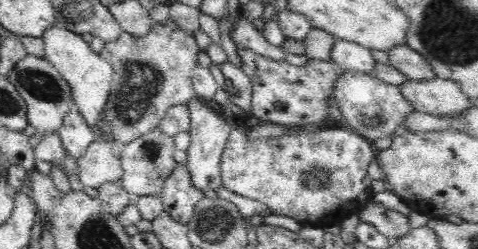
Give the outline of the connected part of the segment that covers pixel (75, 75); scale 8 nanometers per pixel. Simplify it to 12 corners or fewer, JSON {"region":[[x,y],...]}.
{"region":[[63,27],[44,34],[44,57],[70,84],[99,141],[112,64]]}

